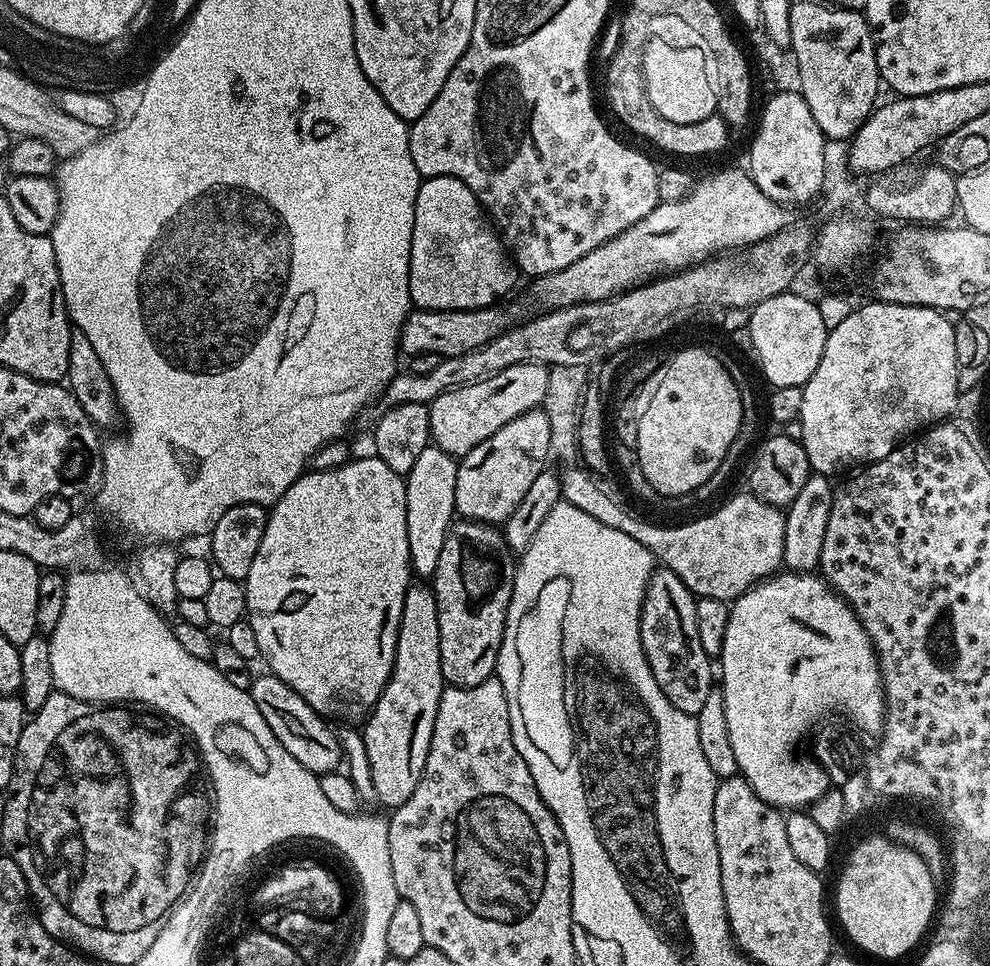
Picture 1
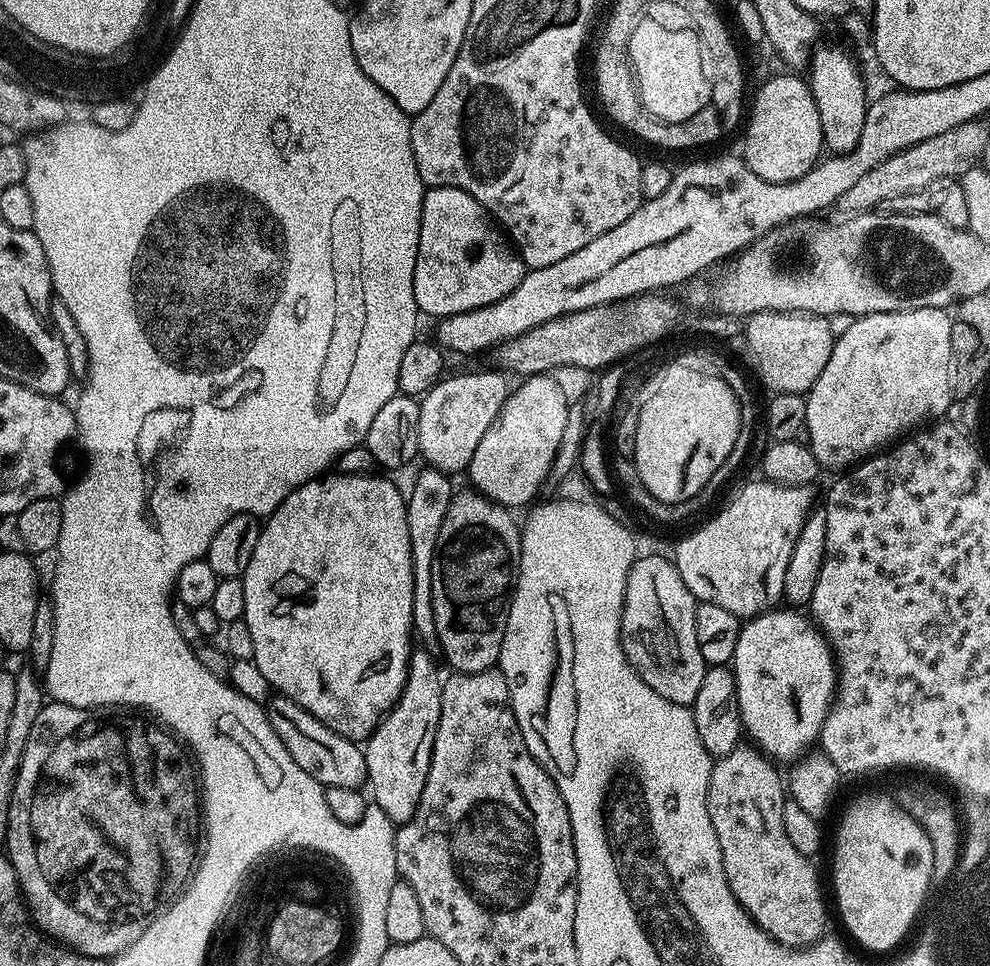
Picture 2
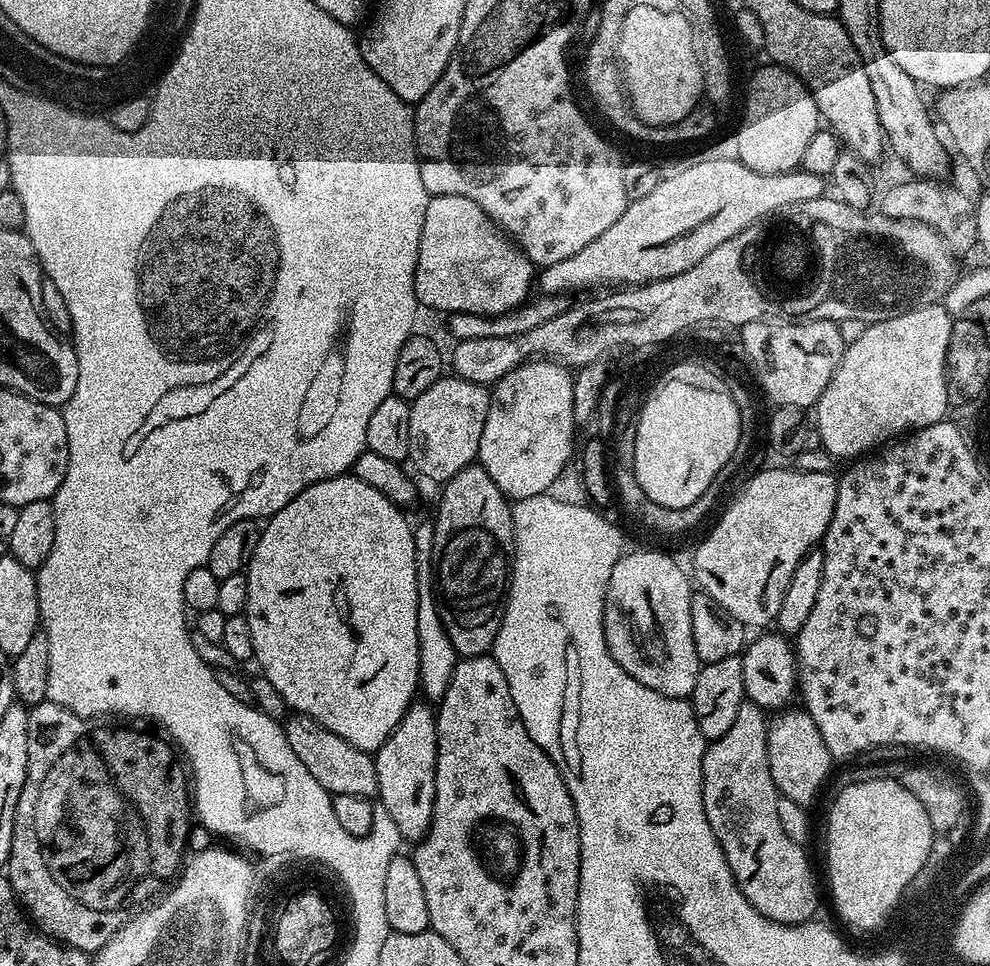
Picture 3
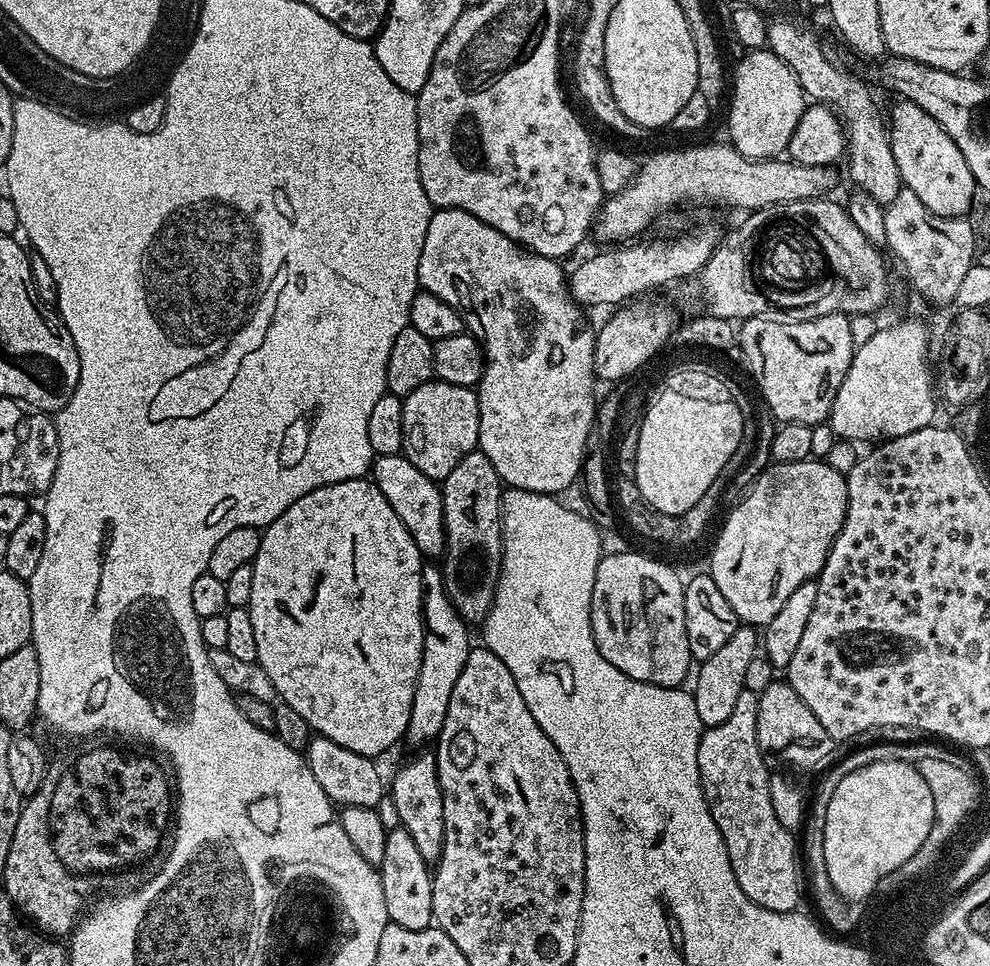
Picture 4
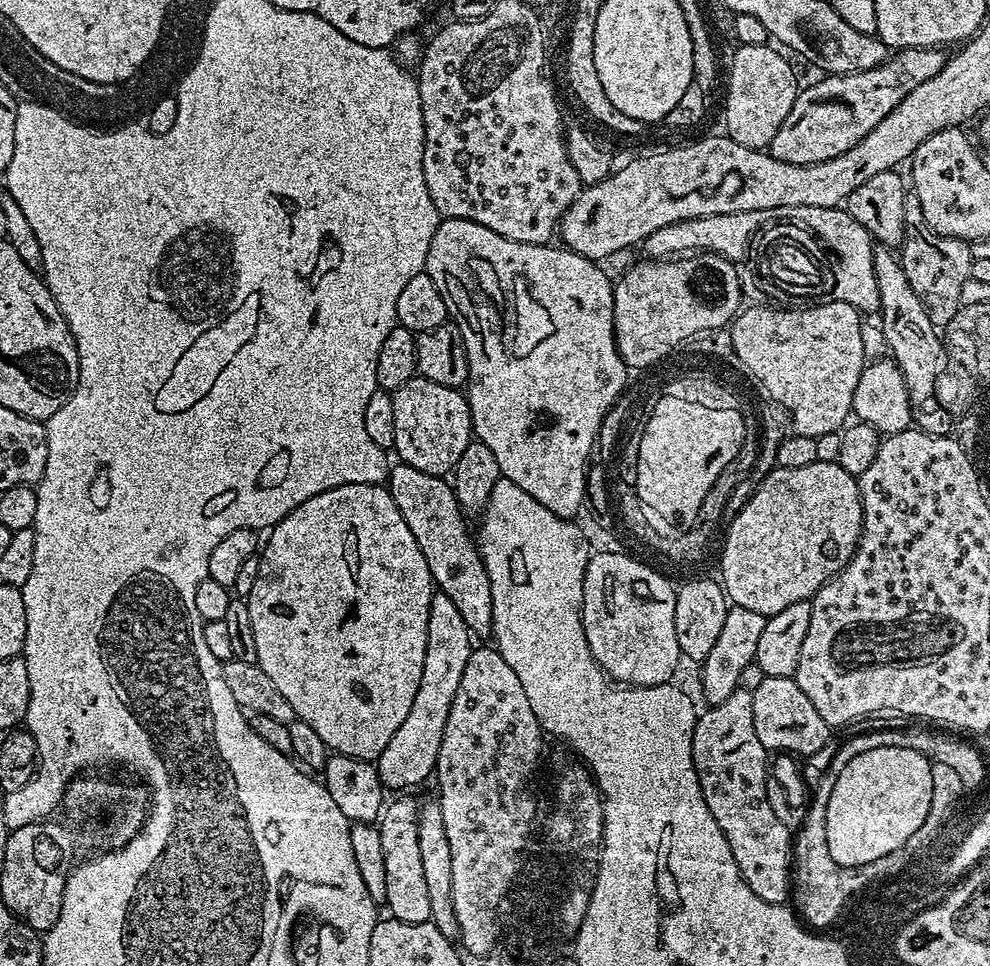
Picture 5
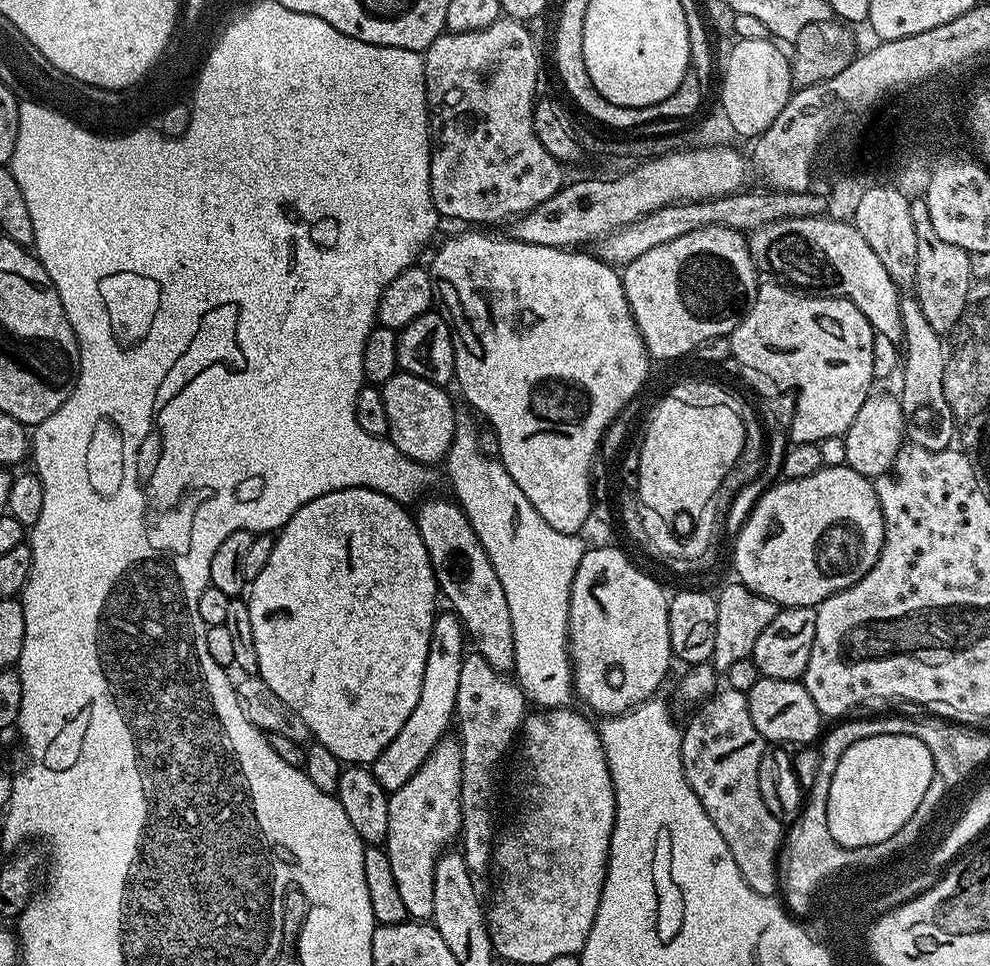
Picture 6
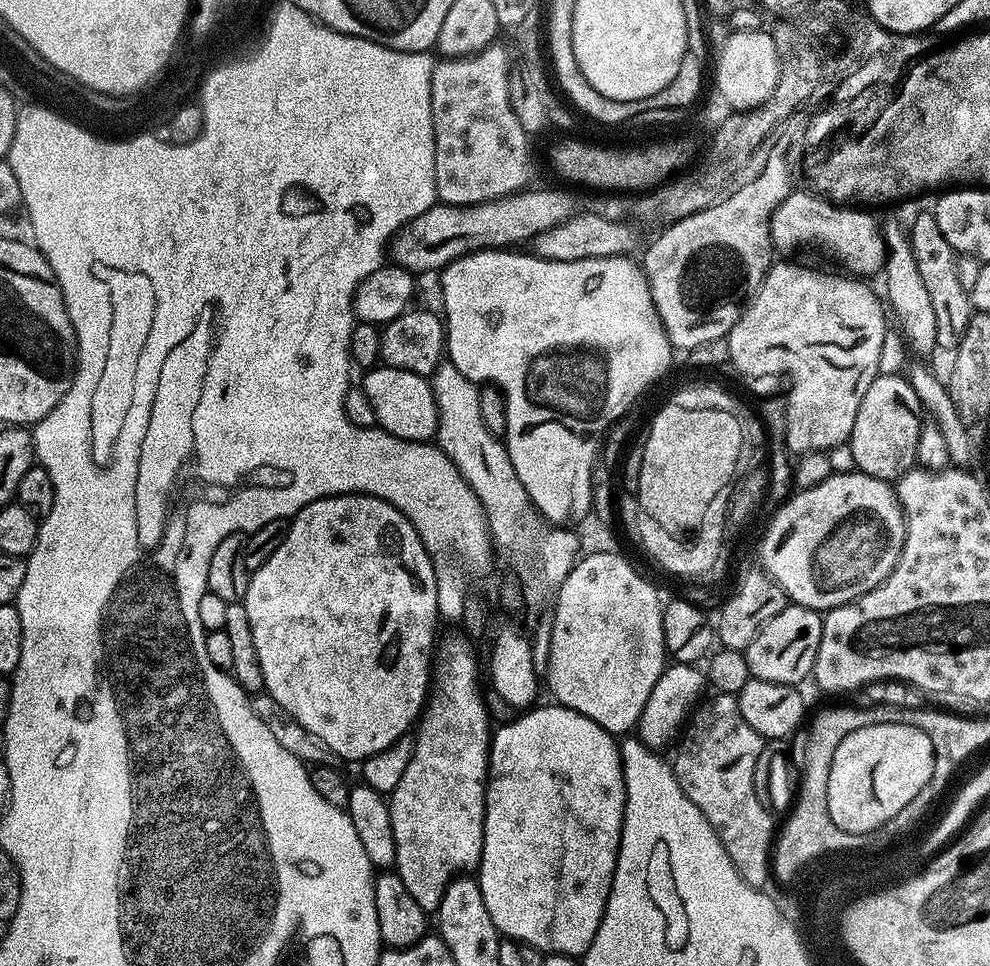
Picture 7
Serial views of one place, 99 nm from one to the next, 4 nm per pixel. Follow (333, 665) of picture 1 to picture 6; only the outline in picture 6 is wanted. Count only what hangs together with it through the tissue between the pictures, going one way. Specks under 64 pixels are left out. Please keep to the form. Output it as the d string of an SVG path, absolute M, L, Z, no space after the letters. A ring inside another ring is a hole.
M369 488L334 490L330 494L322 494L322 498L314 498L314 502L306 502L306 506L299 508L284 527L279 529L272 542L270 558L266 558L262 574L250 581L250 591L246 596L250 626L254 629L254 650L258 650L258 675L302 718L315 743L326 746L330 754L334 754L348 766L371 765L378 754L382 754L382 750L386 750L386 746L394 742L394 734L398 734L398 730L406 726L406 718L414 714L414 706L418 706L418 694L422 694L422 674L426 674L426 650L430 650L430 634L438 615L438 589L430 554L416 529L413 513L408 511L405 505L399 504L394 498Z

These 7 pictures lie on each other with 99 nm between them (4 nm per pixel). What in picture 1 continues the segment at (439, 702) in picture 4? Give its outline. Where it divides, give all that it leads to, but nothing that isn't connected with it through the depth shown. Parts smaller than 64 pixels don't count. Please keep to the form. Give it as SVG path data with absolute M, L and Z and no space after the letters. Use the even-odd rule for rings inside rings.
M430 446L414 461L406 473L406 538L410 542L410 562L417 577L431 577L438 566L446 534L454 523L456 503L454 486L458 478L457 457L446 454L446 450Z

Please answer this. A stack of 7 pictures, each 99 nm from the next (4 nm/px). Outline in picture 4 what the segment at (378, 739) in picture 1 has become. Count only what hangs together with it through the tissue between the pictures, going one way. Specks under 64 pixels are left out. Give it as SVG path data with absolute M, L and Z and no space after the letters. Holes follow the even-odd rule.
M420 750L413 760L408 760L390 780L390 804L396 811L399 823L414 838L418 854L429 862L439 860L444 841L444 811L442 810L442 781L436 777L436 754L432 750Z

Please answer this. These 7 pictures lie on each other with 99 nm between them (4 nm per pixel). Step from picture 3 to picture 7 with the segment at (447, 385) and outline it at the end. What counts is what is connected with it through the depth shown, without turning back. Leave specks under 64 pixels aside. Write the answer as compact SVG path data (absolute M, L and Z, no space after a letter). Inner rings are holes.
M387 366L369 368L363 373L362 387L370 406L374 406L377 425L383 431L403 440L428 442L435 437L438 426L438 406L429 377L410 374Z

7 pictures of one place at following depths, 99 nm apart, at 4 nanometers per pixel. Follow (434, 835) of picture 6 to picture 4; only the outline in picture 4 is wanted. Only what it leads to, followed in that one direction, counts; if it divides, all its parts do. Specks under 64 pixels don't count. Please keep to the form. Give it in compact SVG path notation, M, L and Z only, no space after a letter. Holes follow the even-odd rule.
M396 826L386 838L386 854L378 866L382 894L386 898L386 914L391 923L406 926L406 930L422 930L433 927L432 919L432 872L429 861L418 854L414 838L403 826Z

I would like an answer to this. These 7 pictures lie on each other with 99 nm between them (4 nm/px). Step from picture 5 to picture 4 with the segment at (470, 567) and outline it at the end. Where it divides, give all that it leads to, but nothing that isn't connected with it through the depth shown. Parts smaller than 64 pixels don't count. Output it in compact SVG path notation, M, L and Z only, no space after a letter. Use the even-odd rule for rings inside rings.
M402 454L398 456L376 456L370 469L370 479L378 490L394 506L394 514L402 518L402 526L410 530L410 538L418 546L421 554L428 558L436 558L444 550L444 507L442 506L441 485L431 480L414 462L410 462Z

